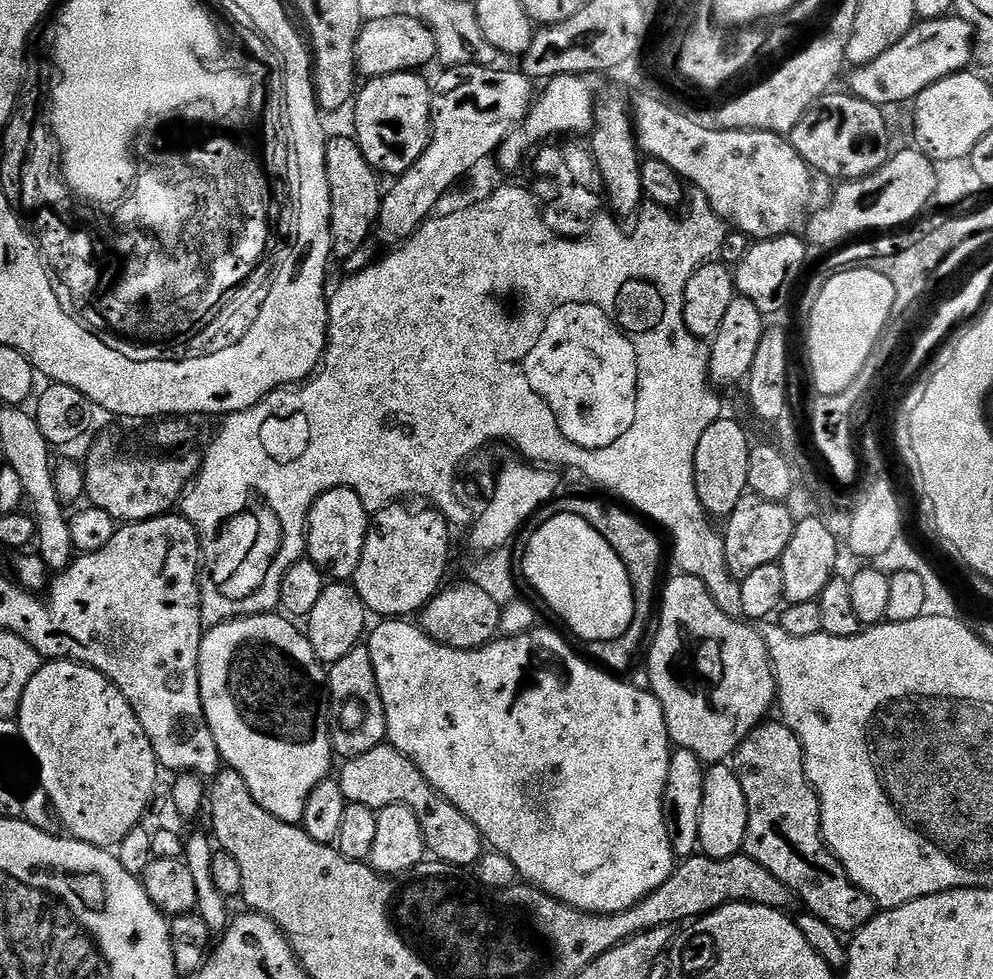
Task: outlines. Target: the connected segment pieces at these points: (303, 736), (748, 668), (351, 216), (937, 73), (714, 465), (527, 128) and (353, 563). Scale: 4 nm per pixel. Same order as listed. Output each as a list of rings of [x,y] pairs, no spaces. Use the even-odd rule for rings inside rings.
[[[263,612],[257,616],[240,616],[237,620],[223,620],[220,624],[211,625],[205,631],[204,641],[200,643],[200,693],[202,694],[202,706],[206,714],[206,722],[210,726],[210,734],[214,734],[214,742],[220,751],[221,761],[227,767],[233,768],[250,786],[250,794],[262,806],[262,810],[270,810],[274,818],[278,818],[287,824],[300,824],[304,818],[306,804],[312,791],[322,781],[329,779],[334,761],[334,749],[332,746],[332,725],[330,723],[330,697],[328,695],[328,673],[325,665],[321,664],[318,654],[314,654],[314,646],[308,641],[307,635],[300,632],[292,624],[293,621],[287,615],[276,612]]]
[[[676,574],[667,584],[668,581],[663,585],[662,599],[658,604],[660,629],[648,652],[647,687],[662,706],[669,741],[676,748],[690,750],[705,765],[719,764],[732,757],[736,747],[760,724],[765,723],[767,716],[764,715],[777,703],[772,660],[768,657],[763,635],[757,629],[755,632],[751,623],[726,615],[701,580]]]
[[[333,135],[329,139],[326,146],[326,174],[332,203],[332,254],[337,261],[343,262],[370,240],[371,232],[377,227],[382,199],[381,181],[351,135]]]
[[[949,14],[939,20],[920,20],[897,42],[880,54],[874,62],[853,67],[846,85],[851,95],[871,104],[889,106],[915,101],[926,86],[934,86],[942,78],[965,71],[974,60],[974,33],[972,25],[959,15]],[[908,100],[908,101],[907,101]]]
[[[716,420],[714,426],[710,426],[706,434],[702,434],[702,439],[698,441],[698,450],[694,454],[694,482],[698,498],[709,517],[727,518],[734,506],[738,506],[740,499],[749,491],[748,467],[751,449],[747,430],[736,420]]]
[[[553,76],[543,85],[544,93],[537,95],[532,101],[532,109],[528,117],[521,122],[500,144],[494,159],[506,173],[516,172],[524,155],[533,148],[539,149],[545,142],[552,142],[555,136],[568,136],[571,132],[591,133],[592,125],[596,118],[596,105],[598,96],[592,93],[589,81],[582,76]]]
[[[349,488],[326,490],[312,504],[308,512],[306,533],[307,559],[322,570],[332,582],[348,582],[355,577],[358,562],[362,562],[362,550],[370,527],[370,514],[364,508],[362,498]]]

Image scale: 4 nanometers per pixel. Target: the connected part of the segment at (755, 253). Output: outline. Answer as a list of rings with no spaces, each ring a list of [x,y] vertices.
[[[800,234],[755,241],[739,264],[735,265],[737,293],[750,298],[750,302],[754,302],[754,306],[758,306],[765,317],[772,318],[775,312],[782,311],[791,302],[792,291],[808,264],[808,248],[810,249],[809,241]]]

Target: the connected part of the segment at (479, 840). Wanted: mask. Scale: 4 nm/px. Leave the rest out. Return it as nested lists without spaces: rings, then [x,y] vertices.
[[[385,742],[370,750],[366,754],[358,754],[345,759],[338,773],[338,779],[342,786],[342,794],[349,804],[366,806],[377,810],[387,804],[405,804],[412,808],[414,814],[420,819],[424,834],[424,846],[429,853],[432,852],[441,864],[453,864],[455,868],[471,869],[476,861],[484,855],[486,845],[484,837],[470,822],[470,818],[458,810],[458,806],[450,803],[441,792],[418,770],[418,766],[410,758],[403,756],[397,748]]]

